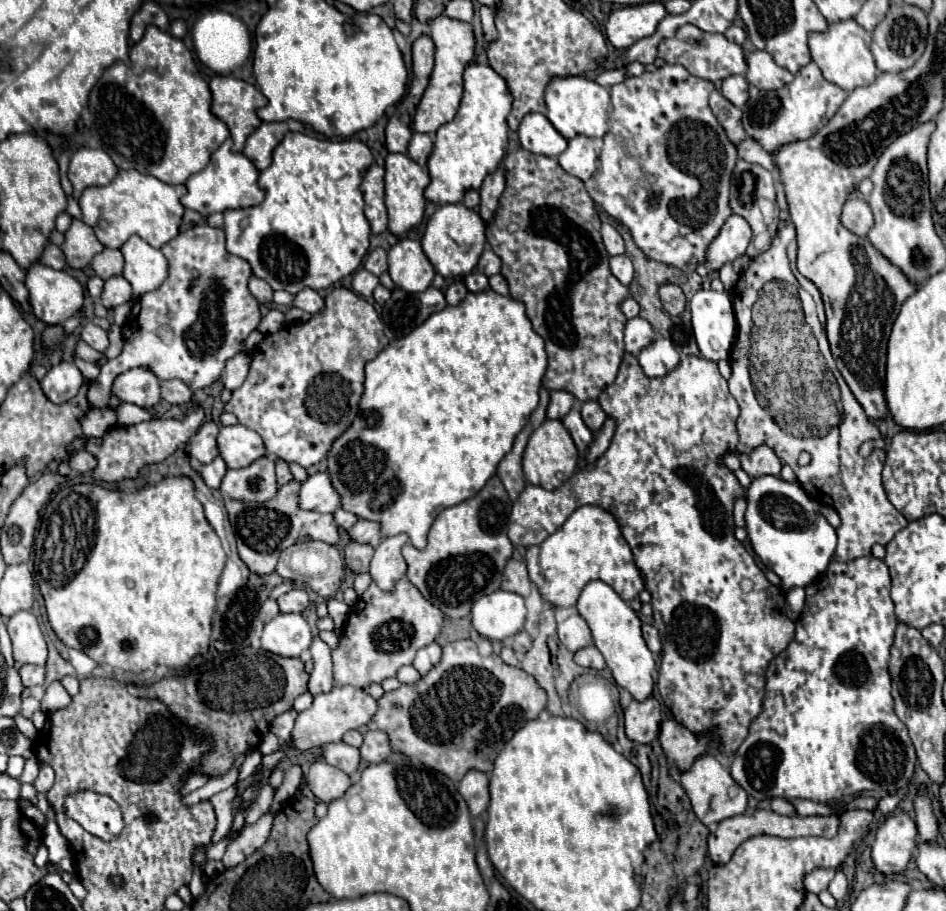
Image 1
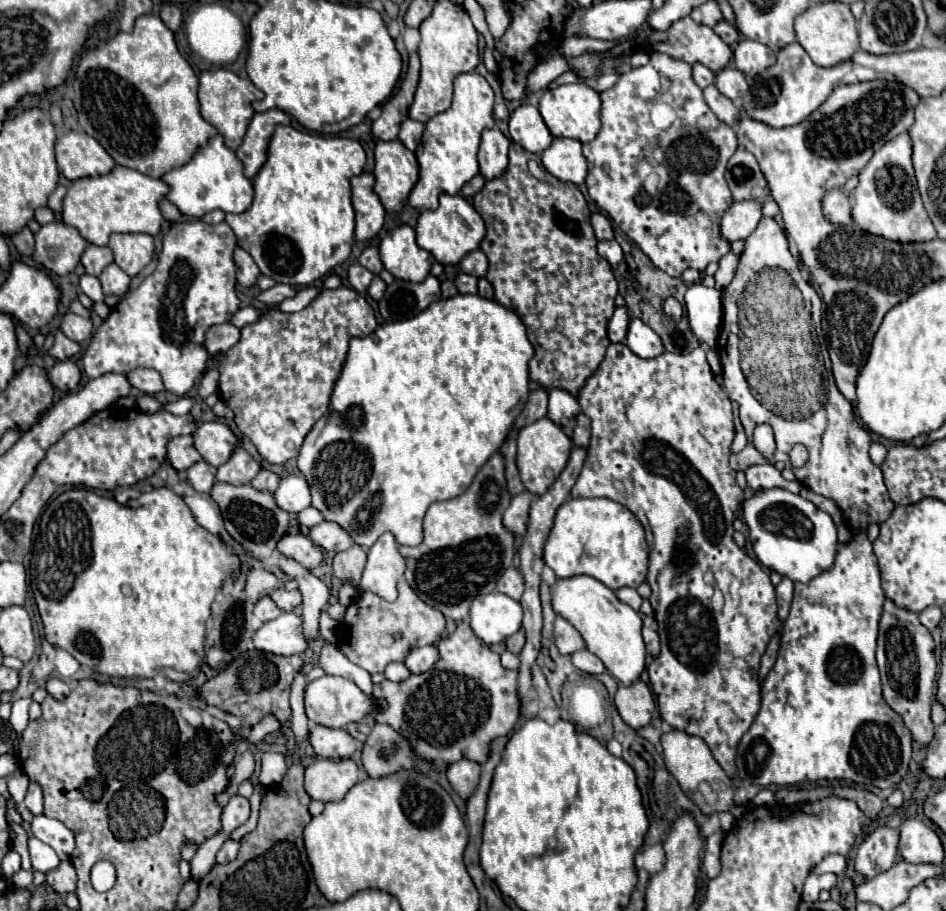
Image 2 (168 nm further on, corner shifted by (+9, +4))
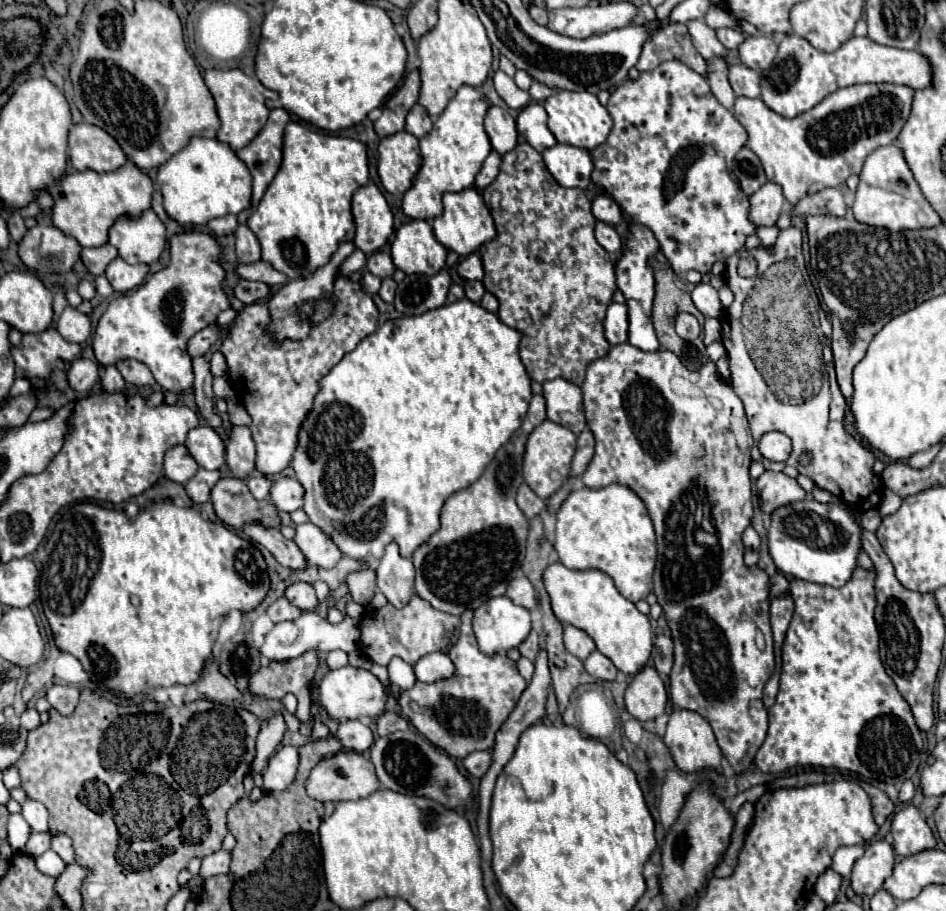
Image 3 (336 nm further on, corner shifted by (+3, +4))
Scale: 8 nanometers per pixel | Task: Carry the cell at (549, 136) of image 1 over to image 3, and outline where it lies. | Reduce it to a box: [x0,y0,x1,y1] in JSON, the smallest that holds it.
[517,102,557,152]

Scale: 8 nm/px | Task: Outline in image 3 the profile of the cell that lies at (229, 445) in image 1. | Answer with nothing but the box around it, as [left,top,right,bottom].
[185,426,225,470]

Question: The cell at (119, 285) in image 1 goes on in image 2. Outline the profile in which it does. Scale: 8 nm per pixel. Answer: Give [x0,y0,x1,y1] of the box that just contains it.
[99,264,131,296]

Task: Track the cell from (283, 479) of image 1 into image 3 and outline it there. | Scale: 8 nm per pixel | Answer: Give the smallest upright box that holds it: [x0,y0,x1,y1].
[247,474,271,500]

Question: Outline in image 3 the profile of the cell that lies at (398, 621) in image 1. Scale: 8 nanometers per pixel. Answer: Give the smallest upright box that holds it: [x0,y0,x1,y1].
[359,594,459,666]

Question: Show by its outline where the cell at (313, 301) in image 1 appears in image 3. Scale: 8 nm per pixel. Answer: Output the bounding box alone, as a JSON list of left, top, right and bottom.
[233,280,269,304]

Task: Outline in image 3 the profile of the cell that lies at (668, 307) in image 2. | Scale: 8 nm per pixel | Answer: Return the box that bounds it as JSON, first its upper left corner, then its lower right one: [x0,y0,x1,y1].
[675,314,701,342]

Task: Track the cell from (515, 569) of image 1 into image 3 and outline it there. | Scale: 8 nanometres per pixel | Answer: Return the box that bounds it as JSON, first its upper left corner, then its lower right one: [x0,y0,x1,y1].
[507,576,537,610]

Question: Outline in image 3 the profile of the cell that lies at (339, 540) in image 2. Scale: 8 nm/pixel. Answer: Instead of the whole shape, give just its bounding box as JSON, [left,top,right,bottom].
[295,522,341,568]

